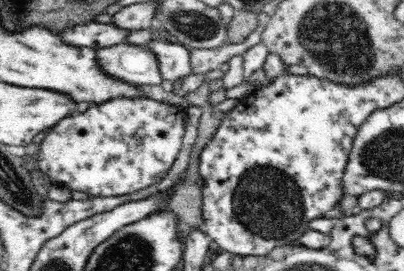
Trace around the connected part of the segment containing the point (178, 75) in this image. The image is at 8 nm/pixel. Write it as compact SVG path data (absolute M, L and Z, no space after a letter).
M151 39L146 45L157 59L163 80L175 82L191 73L190 51L179 43L161 42Z

